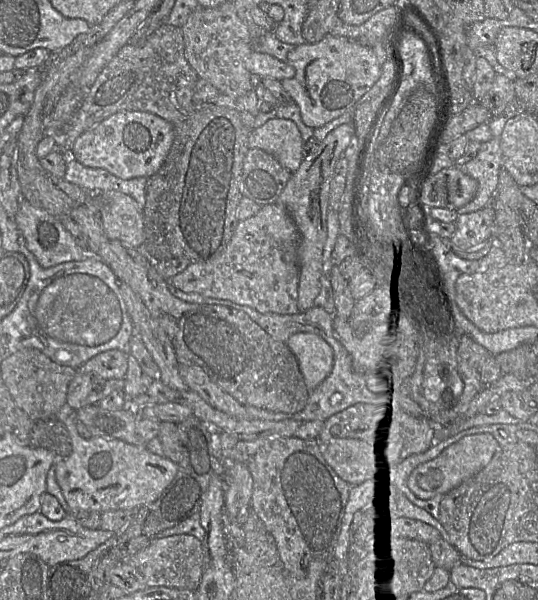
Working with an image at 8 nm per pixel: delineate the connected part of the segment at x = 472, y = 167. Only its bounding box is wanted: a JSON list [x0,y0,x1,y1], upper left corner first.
[455,137,503,214]

